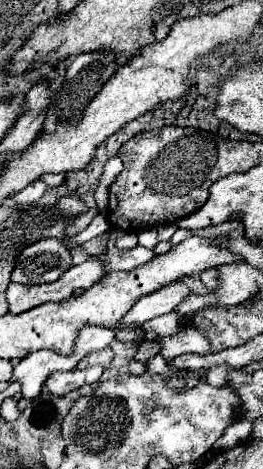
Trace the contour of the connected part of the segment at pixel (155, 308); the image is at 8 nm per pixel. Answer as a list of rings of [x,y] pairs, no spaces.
[[[177,281],[177,283],[169,283],[169,287],[161,287],[161,291],[155,291],[153,295],[145,295],[141,297],[133,307],[131,311],[123,317],[123,325],[131,325],[131,323],[137,323],[137,325],[143,325],[145,321],[153,319],[153,317],[159,317],[159,315],[165,315],[165,313],[171,313],[175,311],[175,307],[185,299],[189,297],[193,291],[189,289],[189,285]]]

